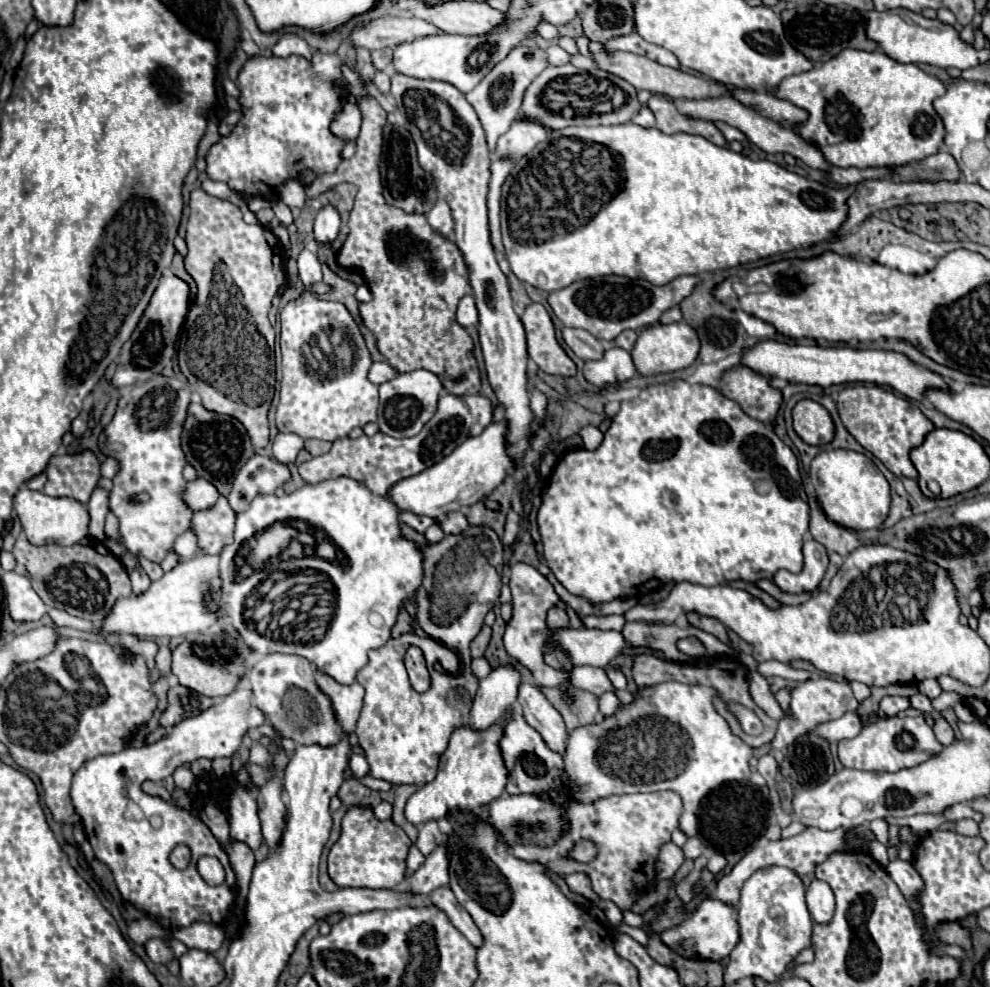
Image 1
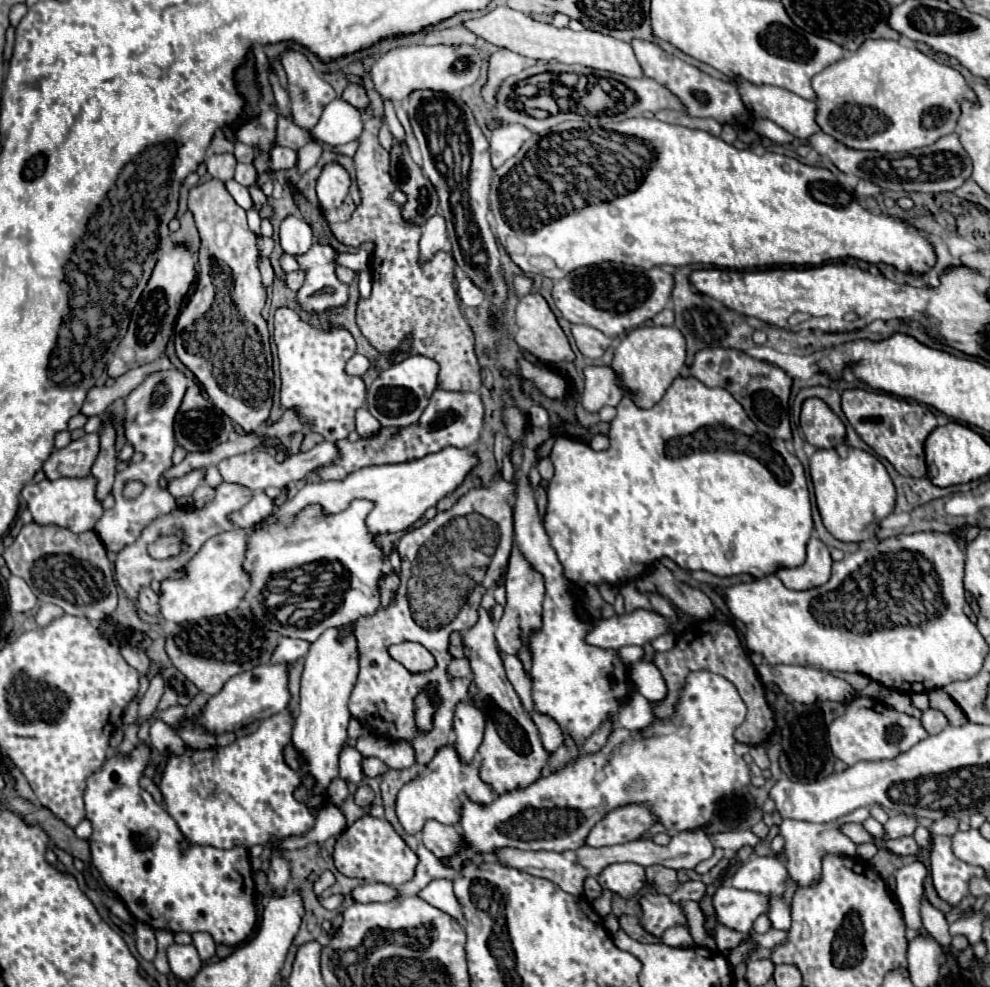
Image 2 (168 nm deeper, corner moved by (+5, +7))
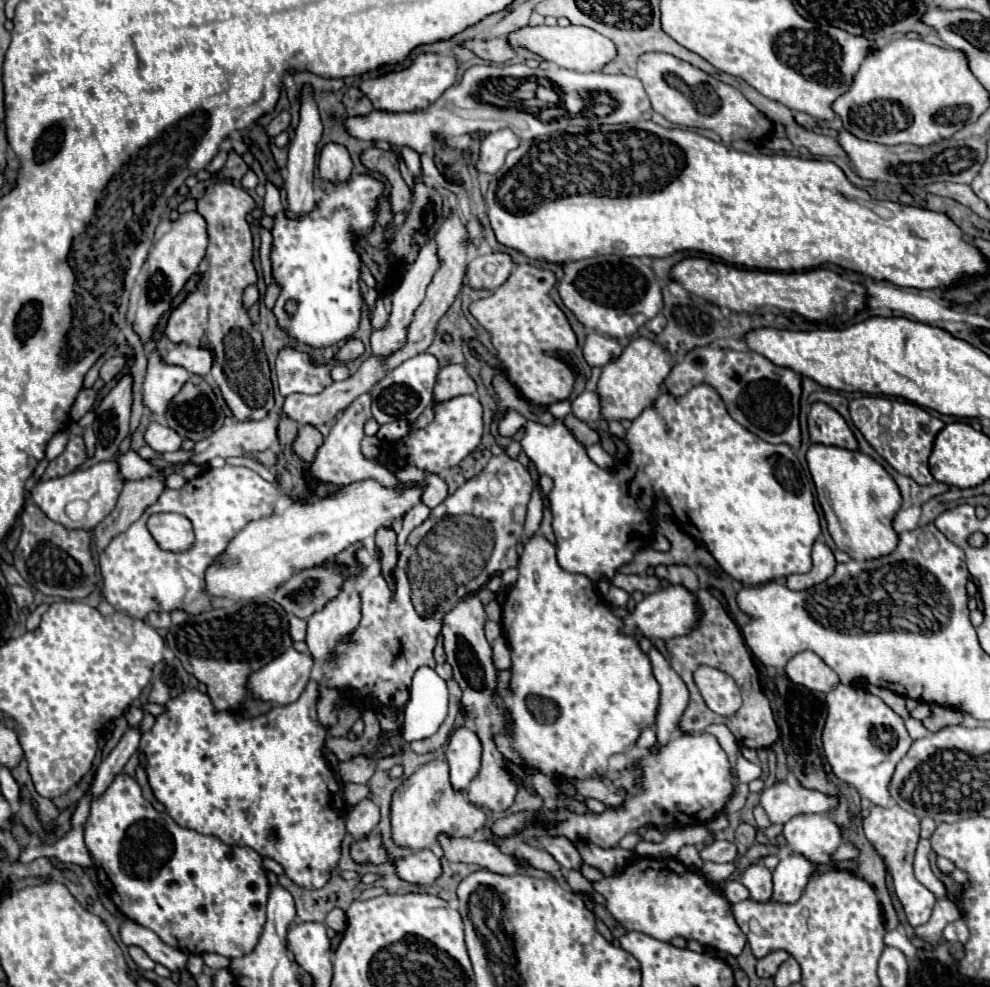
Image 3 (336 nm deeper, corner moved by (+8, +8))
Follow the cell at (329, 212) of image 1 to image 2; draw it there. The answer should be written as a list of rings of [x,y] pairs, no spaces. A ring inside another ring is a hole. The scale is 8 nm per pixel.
[[[338,163],[324,167],[324,171],[318,179],[318,185],[316,185],[320,211],[324,215],[328,215],[332,209],[338,209],[342,205],[344,197],[348,195],[348,189],[350,189],[350,177],[344,171],[344,167],[340,167]]]

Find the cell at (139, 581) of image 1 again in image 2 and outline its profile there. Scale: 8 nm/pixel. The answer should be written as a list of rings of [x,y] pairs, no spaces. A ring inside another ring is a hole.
[[[142,587],[140,589],[138,605],[140,605],[140,609],[144,609],[150,615],[158,615],[158,609],[156,609],[158,607],[158,597],[156,597],[156,593],[150,587]]]

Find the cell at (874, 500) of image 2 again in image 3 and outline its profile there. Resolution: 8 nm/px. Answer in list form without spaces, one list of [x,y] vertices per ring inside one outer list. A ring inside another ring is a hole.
[[[813,444],[807,450],[807,464],[809,464],[809,472],[813,476],[817,496],[823,506],[827,526],[829,526],[829,532],[833,536],[835,546],[841,552],[847,552],[853,560],[861,560],[861,562],[891,554],[899,544],[897,532],[893,530],[893,518],[901,508],[901,494],[899,494],[895,480],[887,474],[887,470],[879,462],[875,462],[871,456],[867,456],[859,450],[853,452],[853,450],[825,446],[825,444]]]

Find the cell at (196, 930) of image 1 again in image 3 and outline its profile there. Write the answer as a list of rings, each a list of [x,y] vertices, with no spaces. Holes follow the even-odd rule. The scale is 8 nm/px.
[[[203,954],[203,960],[213,970],[221,970],[221,968],[227,968],[229,966],[229,960],[223,958],[223,956],[219,956],[219,954]]]

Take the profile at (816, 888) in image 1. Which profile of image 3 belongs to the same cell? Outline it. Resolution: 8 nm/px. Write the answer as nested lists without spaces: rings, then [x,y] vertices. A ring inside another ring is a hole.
[[[797,814],[785,824],[783,836],[795,854],[803,854],[817,864],[831,860],[831,854],[843,844],[843,830],[825,814]]]

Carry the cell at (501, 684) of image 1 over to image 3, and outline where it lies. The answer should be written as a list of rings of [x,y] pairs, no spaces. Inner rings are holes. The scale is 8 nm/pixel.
[[[463,726],[453,732],[447,746],[447,764],[453,790],[465,792],[481,768],[481,742],[471,728]]]

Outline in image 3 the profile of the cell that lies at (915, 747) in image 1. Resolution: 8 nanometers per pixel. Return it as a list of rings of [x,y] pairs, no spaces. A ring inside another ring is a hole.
[[[839,684],[827,694],[827,720],[823,728],[825,758],[831,772],[839,780],[855,786],[855,790],[871,804],[889,806],[891,776],[911,744],[913,740],[905,730],[903,718],[863,686]]]

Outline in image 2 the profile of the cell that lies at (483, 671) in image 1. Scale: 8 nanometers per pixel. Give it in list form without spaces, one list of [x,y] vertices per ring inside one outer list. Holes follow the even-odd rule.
[[[452,659],[450,667],[448,667],[448,675],[450,677],[470,677],[472,669],[470,669],[470,661],[464,659]]]

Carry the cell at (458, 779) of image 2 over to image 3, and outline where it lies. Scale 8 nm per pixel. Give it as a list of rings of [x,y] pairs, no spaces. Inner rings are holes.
[[[433,760],[431,768],[421,766],[409,778],[405,778],[393,792],[391,800],[391,834],[393,842],[401,848],[423,850],[437,844],[439,834],[453,838],[469,838],[487,822],[485,814],[471,806],[463,794],[455,794],[449,782],[449,770],[445,760]]]

